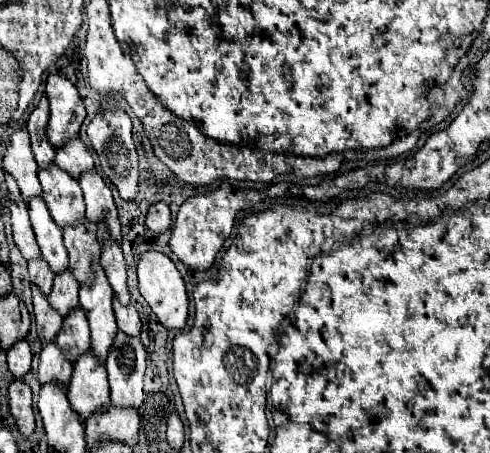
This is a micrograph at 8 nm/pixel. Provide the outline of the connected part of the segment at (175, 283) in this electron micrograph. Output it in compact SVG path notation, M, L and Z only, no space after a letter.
M149 250L149 252L141 254L141 258L139 258L137 276L139 276L139 292L147 300L151 310L155 312L157 320L169 330L183 328L187 322L187 312L189 312L189 298L185 292L185 282L181 278L175 262L169 256L165 256L163 252Z

